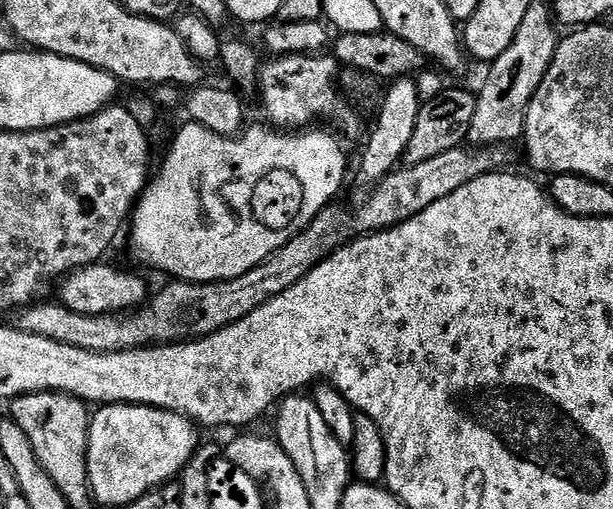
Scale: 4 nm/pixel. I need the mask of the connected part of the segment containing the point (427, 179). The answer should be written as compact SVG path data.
M504 144L464 149L463 145L455 146L450 148L450 152L442 152L442 156L422 160L413 166L404 164L390 171L369 189L372 191L353 210L329 204L322 212L318 212L309 226L294 235L285 246L278 248L278 252L242 276L221 282L172 280L169 286L157 292L156 299L154 294L147 304L119 314L79 314L66 309L59 301L41 300L19 311L19 329L99 354L205 338L207 334L218 332L250 316L254 308L262 308L266 300L274 300L274 296L298 284L302 276L309 274L345 242L365 234L375 234L377 230L389 230L391 226L418 216L418 212L426 212L430 204L450 196L450 192L458 192L458 188L470 180L503 171L507 167L504 165L512 158L508 151L511 149Z

